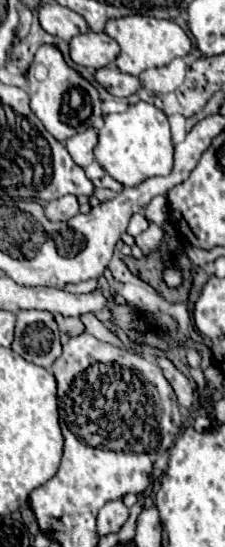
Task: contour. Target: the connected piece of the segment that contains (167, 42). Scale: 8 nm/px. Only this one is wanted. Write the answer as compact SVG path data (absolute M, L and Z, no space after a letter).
M123 16L113 18L105 26L105 34L109 34L121 48L119 56L115 58L115 66L131 76L139 76L143 70L167 66L177 56L187 56L191 50L191 40L183 32L181 26L177 26L173 20L157 20L151 16Z

